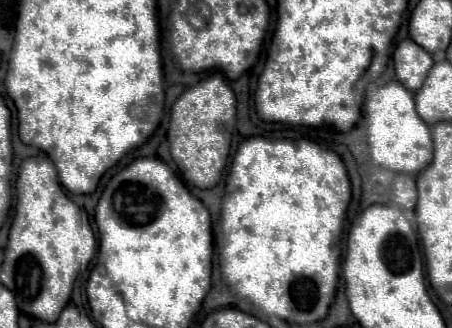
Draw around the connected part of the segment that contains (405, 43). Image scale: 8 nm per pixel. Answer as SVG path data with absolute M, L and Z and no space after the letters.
M405 38L397 44L393 52L393 64L397 80L407 86L407 90L417 92L423 86L429 68L433 66L433 58L431 54L427 54L427 50L415 46L411 38Z

